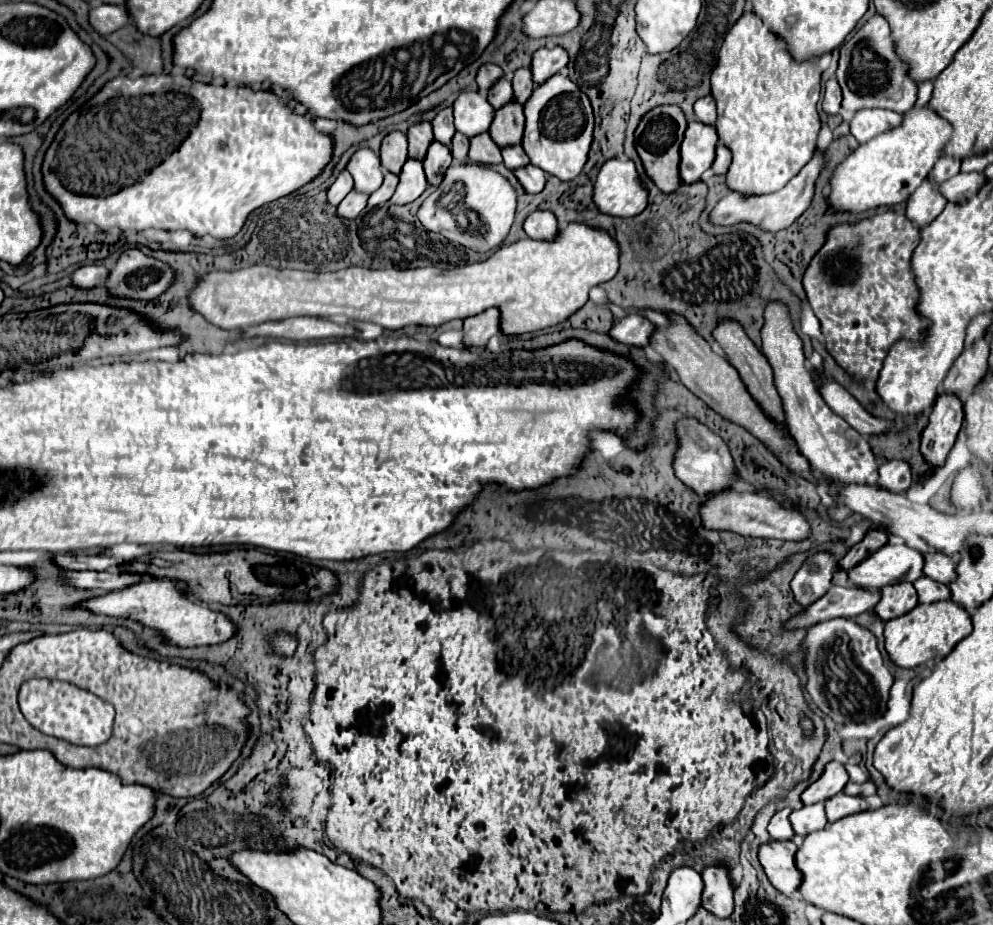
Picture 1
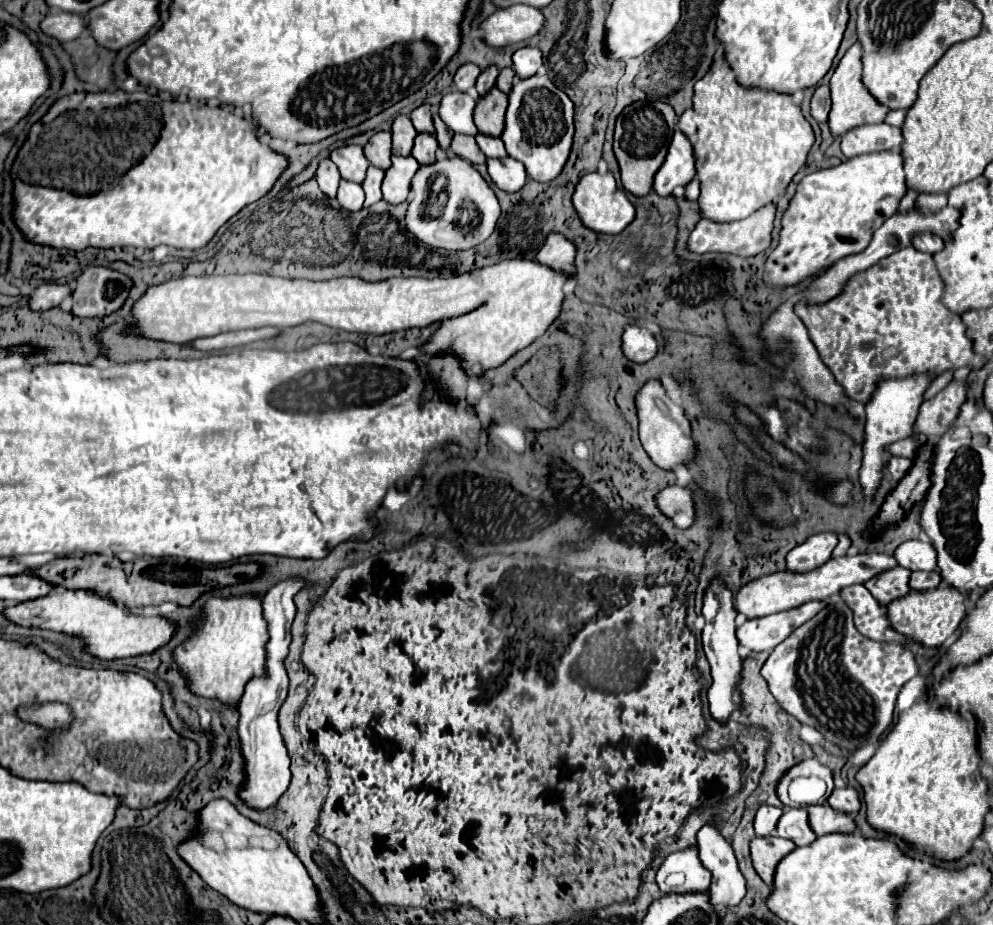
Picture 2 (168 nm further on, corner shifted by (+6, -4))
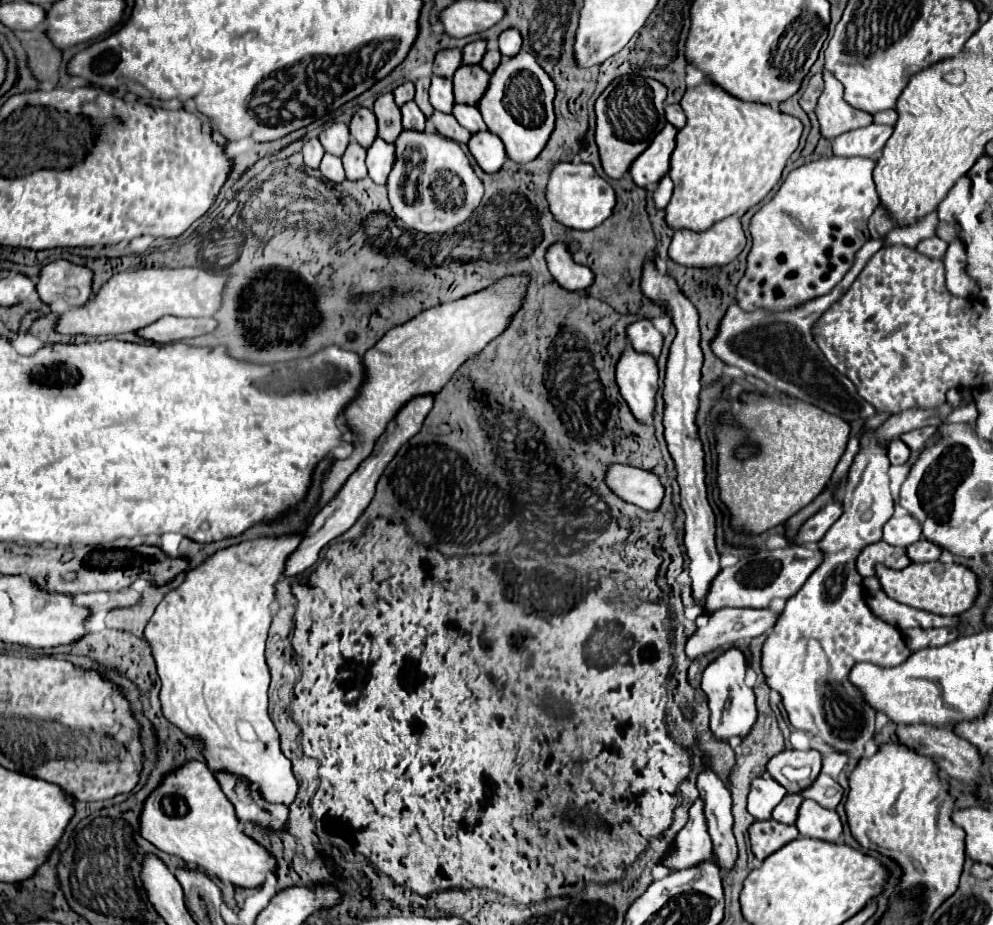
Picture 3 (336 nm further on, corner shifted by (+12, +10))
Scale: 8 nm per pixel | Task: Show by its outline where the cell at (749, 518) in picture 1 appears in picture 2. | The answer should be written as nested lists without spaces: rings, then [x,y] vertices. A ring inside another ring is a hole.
[[[668,486],[658,494],[658,506],[666,516],[674,520],[678,528],[690,528],[696,522],[696,510],[694,510],[694,496],[690,488],[682,486]]]

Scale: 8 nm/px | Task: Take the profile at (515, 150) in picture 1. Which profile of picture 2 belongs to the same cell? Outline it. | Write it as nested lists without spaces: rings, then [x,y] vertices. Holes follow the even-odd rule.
[[[476,134],[476,140],[478,140],[478,146],[482,148],[482,152],[486,154],[486,158],[498,158],[498,160],[502,160],[502,158],[508,156],[508,154],[506,154],[506,148],[504,148],[504,144],[502,144],[500,138],[494,140],[494,138],[490,138],[490,136]]]

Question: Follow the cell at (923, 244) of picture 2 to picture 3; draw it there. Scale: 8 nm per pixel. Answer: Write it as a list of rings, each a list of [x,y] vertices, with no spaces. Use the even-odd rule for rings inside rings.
[[[928,238],[928,240],[922,240],[916,248],[920,254],[928,256],[928,258],[936,258],[936,260],[942,260],[944,254],[946,254],[946,242],[942,238]]]

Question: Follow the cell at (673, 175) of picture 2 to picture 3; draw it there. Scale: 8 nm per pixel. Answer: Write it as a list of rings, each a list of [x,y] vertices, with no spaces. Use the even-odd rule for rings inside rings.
[[[666,124],[662,132],[650,142],[650,146],[632,162],[630,176],[636,186],[646,188],[648,184],[658,184],[660,178],[668,174],[676,134],[678,130],[672,124]]]

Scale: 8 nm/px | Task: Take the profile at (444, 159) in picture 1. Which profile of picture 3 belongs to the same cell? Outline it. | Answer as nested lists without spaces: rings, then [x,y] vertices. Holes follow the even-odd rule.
[[[406,102],[404,106],[400,106],[402,112],[402,126],[408,130],[424,130],[424,114],[420,112],[420,108],[416,106],[416,102]]]

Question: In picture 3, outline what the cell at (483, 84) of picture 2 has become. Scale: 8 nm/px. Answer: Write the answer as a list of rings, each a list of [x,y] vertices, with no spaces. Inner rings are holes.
[[[486,40],[470,42],[462,48],[462,62],[464,64],[480,64],[484,52],[486,52]]]

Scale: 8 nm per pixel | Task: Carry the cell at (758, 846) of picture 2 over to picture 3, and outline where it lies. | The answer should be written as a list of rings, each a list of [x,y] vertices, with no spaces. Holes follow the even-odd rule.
[[[756,820],[750,826],[750,842],[752,842],[752,852],[758,860],[768,858],[772,852],[780,850],[788,842],[798,838],[796,826],[780,824],[776,820]]]

